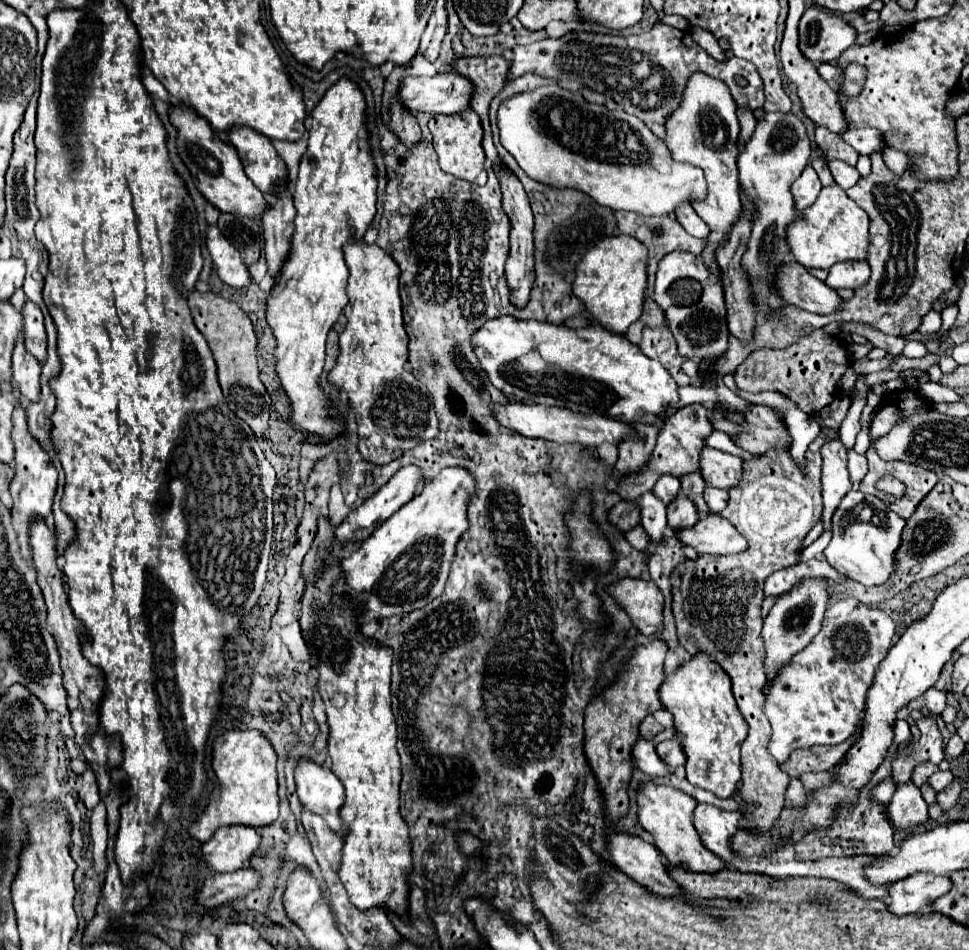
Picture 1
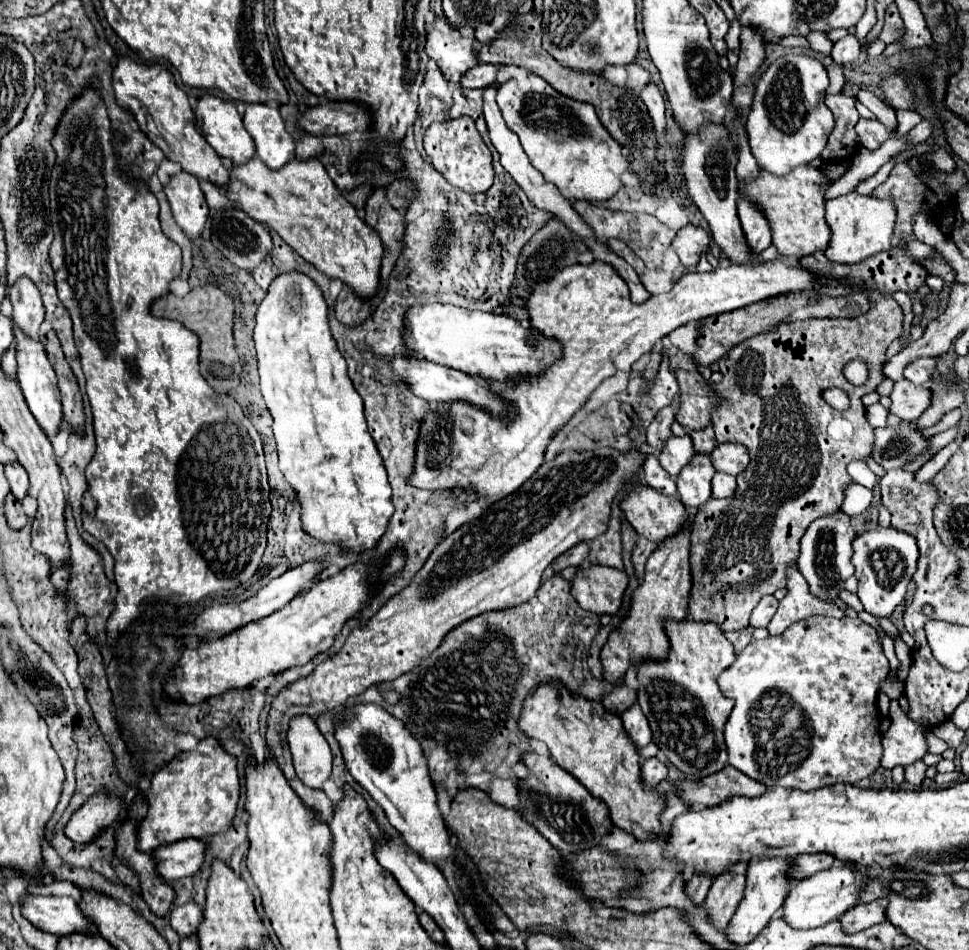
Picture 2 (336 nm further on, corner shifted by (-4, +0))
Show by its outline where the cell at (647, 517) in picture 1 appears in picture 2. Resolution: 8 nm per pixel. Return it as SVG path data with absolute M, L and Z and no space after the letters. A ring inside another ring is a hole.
M649 453L649 461L645 461L643 473L645 473L645 483L651 489L655 489L667 497L675 495L675 481L669 477L669 473L665 473L665 469L661 469L655 453Z

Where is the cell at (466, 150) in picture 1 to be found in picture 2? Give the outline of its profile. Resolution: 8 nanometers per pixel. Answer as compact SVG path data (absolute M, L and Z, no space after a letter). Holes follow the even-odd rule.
M457 117L451 121L433 123L423 137L425 153L431 165L455 187L467 193L483 193L493 185L493 165L491 165L491 151L485 145L483 137L475 129L475 121L471 117Z

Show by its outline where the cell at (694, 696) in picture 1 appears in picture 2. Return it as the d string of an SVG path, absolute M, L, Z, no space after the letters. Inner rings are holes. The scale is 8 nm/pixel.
M667 621L665 633L671 641L671 649L665 661L661 663L643 663L639 667L639 705L649 717L649 725L653 729L653 741L663 751L663 755L683 771L689 779L703 779L707 775L713 775L721 771L727 765L727 747L725 747L725 721L729 719L729 713L733 709L733 699L723 697L717 685L717 677L731 667L735 661L733 645L725 639L721 629L713 623L695 623L695 621Z

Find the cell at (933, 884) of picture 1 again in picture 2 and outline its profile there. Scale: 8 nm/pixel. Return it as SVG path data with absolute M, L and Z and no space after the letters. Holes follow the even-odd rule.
M875 899L871 903L861 903L855 909L849 909L849 913L843 913L839 921L847 933L857 933L857 931L863 931L871 925L885 921L887 905L889 905L887 899Z

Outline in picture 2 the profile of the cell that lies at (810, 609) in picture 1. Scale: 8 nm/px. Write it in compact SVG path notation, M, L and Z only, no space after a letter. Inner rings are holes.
M841 509L809 525L805 537L801 539L801 553L797 557L797 567L805 577L805 581L809 583L813 597L833 603L839 597L839 593L845 589L845 581L853 575L853 565L849 561L853 537L855 537L855 531L851 525L851 517Z

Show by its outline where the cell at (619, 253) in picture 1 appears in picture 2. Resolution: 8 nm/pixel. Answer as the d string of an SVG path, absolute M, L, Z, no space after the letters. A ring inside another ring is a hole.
M605 261L569 265L549 281L539 283L527 299L531 327L561 343L561 361L547 369L543 377L523 379L517 387L511 381L491 383L503 397L515 401L515 421L491 419L481 409L473 409L473 405L449 405L443 411L435 409L427 413L419 433L411 485L421 489L451 489L455 485L465 489L473 485L477 497L487 497L493 503L519 489L539 469L549 437L581 409L603 379L617 371L629 371L661 337L683 323L813 287L817 287L815 277L799 265L787 267L781 261L753 265L731 263L711 273L687 273L668 293L653 295L645 303L635 304L629 299L627 283L613 265Z

